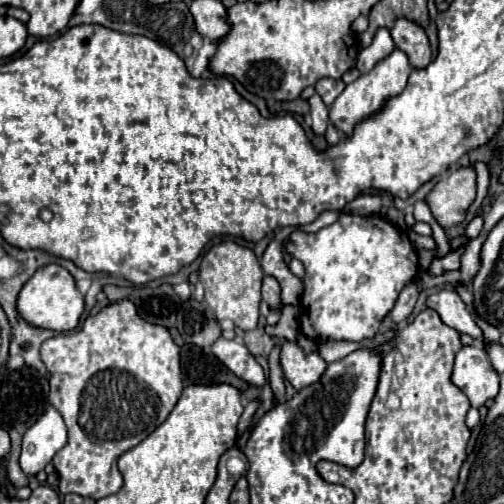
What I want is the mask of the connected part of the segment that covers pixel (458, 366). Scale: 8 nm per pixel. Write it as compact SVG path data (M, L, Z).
M481 344L463 346L457 352L451 382L467 394L473 408L481 408L499 394L499 376L491 368L489 354Z

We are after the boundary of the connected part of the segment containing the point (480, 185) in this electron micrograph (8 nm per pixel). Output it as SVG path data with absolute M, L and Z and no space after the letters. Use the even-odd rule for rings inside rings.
M479 160L474 164L474 168L477 172L477 196L475 202L470 206L467 211L468 213L475 213L481 206L483 202L483 197L485 198L488 185L489 185L489 171L488 167Z

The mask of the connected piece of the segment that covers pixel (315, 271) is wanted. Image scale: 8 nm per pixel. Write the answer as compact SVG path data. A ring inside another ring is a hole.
M341 214L331 226L315 234L293 232L287 252L305 266L305 292L301 298L299 328L313 342L373 338L387 314L393 310L399 292L417 274L417 252L409 236L381 216Z

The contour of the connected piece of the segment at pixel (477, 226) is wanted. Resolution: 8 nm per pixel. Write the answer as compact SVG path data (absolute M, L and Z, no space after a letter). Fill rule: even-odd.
M483 212L477 214L469 224L463 226L463 236L467 240L473 240L473 238L477 238L481 234L481 230L483 230Z

